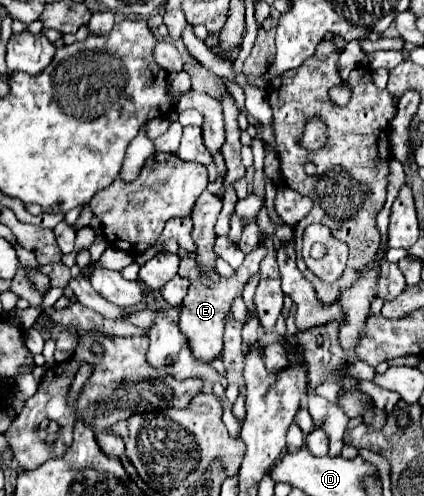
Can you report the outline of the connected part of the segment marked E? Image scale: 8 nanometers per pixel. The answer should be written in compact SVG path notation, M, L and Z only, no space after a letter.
M257 246L255 250L251 250L245 256L243 264L235 270L233 276L221 276L217 272L205 272L203 276L199 276L201 270L199 270L197 260L195 258L181 258L178 274L189 280L189 292L187 292L187 296L183 298L183 304L181 304L179 328L189 338L191 350L193 350L197 360L207 364L209 360L221 356L221 350L223 350L223 330L225 330L227 318L231 314L233 300L243 294L243 288L249 282L249 278L259 272L259 262L265 258L265 254L267 254L265 246Z

